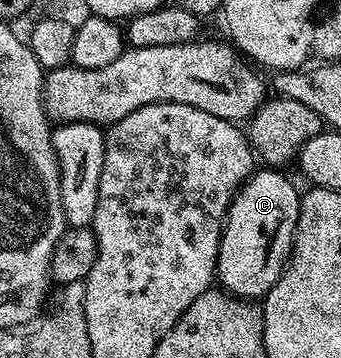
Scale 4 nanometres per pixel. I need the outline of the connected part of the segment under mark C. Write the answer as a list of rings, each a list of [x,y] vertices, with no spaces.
[[[264,167],[253,172],[240,186],[240,192],[228,208],[224,231],[220,235],[220,259],[223,288],[241,299],[260,299],[265,296],[264,278],[271,269],[272,237],[286,224],[298,223],[301,194],[283,177],[283,172]]]

